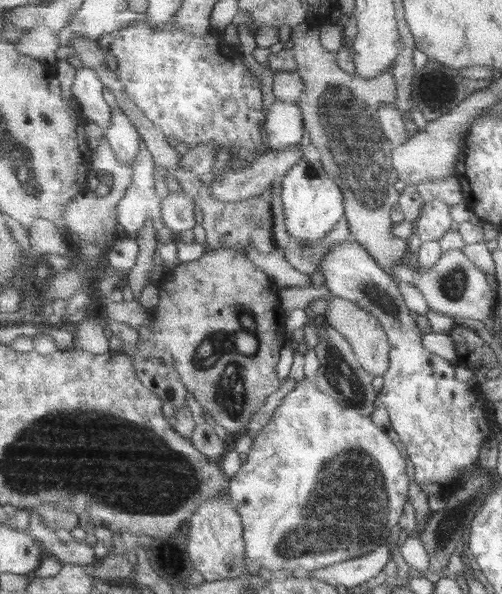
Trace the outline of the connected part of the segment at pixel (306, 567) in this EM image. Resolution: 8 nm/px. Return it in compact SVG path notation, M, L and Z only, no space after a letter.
M306 377L299 382L299 386L290 395L286 396L282 407L275 411L271 423L254 438L252 448L243 457L240 471L230 479L229 493L244 519L245 540L249 547L247 573L242 578L253 578L256 574L260 574L262 568L270 568L277 575L309 573L361 558L384 545L389 545L392 529L404 517L406 505L410 501L410 475L408 475L405 454L398 444L394 443L393 437L374 421L373 416L364 415L354 408L344 407L334 396L322 391L316 379Z

